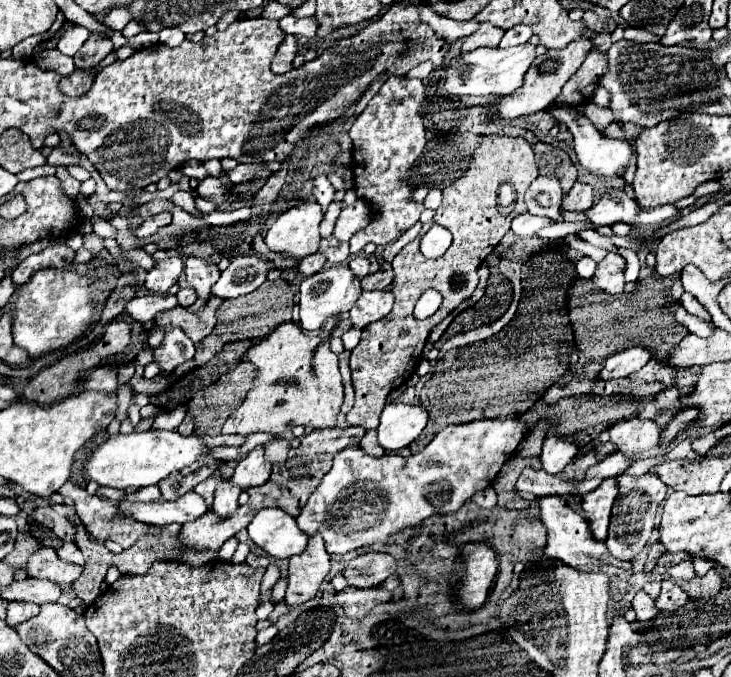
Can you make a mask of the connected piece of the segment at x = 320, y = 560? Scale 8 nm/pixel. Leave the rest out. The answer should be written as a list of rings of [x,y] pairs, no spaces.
[[[320,534],[310,536],[306,550],[300,556],[290,558],[286,604],[300,606],[316,596],[322,580],[330,572],[330,554],[326,552]]]

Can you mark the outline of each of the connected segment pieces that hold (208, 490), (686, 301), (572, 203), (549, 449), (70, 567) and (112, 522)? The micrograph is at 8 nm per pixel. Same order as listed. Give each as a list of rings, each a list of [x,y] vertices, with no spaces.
[[[222,464],[218,466],[218,470],[216,470],[208,480],[200,482],[200,484],[194,488],[194,492],[196,492],[196,494],[200,494],[200,496],[206,500],[206,504],[208,504],[208,506],[212,506],[212,502],[214,502],[214,488],[222,482],[220,470],[222,470]]]
[[[684,292],[682,298],[680,298],[682,306],[692,315],[698,316],[707,322],[712,322],[711,316],[707,310],[704,310],[703,306],[700,306],[700,303],[692,294]]]
[[[576,182],[576,184],[566,192],[560,210],[562,210],[562,212],[572,212],[572,210],[580,210],[580,212],[584,212],[584,210],[590,210],[592,200],[594,200],[592,188],[590,188],[588,184]]]
[[[548,434],[544,440],[544,448],[540,454],[542,468],[550,474],[560,474],[568,462],[572,462],[578,454],[578,444],[570,438],[562,438],[560,434]]]
[[[38,548],[34,554],[30,554],[26,562],[26,572],[30,578],[46,578],[56,584],[72,584],[82,574],[82,570],[74,568],[74,564],[58,560],[52,548]]]
[[[70,480],[60,488],[60,494],[74,498],[80,520],[88,528],[88,534],[96,540],[102,540],[102,542],[112,540],[112,542],[118,542],[122,548],[130,548],[132,544],[136,544],[138,536],[144,532],[160,534],[160,530],[148,528],[146,524],[140,524],[134,520],[122,520],[114,516],[116,504],[112,500],[90,496],[84,488],[72,484]]]

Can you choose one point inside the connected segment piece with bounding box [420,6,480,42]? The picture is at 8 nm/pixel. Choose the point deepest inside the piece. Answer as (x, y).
(444, 27)

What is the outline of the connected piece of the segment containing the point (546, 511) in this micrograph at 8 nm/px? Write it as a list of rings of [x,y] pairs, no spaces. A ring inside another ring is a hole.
[[[558,496],[540,498],[538,506],[540,506],[540,520],[542,520],[542,524],[548,530],[548,544],[544,548],[544,554],[548,558],[560,560],[562,564],[572,566],[572,568],[582,570],[582,572],[590,572],[596,566],[604,566],[604,564],[614,564],[616,562],[616,558],[608,552],[606,544],[592,538],[588,522],[578,512],[574,512],[562,498],[558,498]]]

